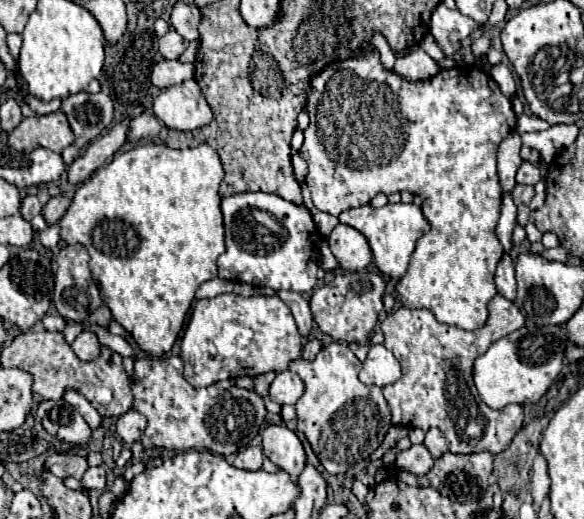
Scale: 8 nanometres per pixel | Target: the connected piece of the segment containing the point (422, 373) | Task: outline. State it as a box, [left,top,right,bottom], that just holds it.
[381,295,525,455]

